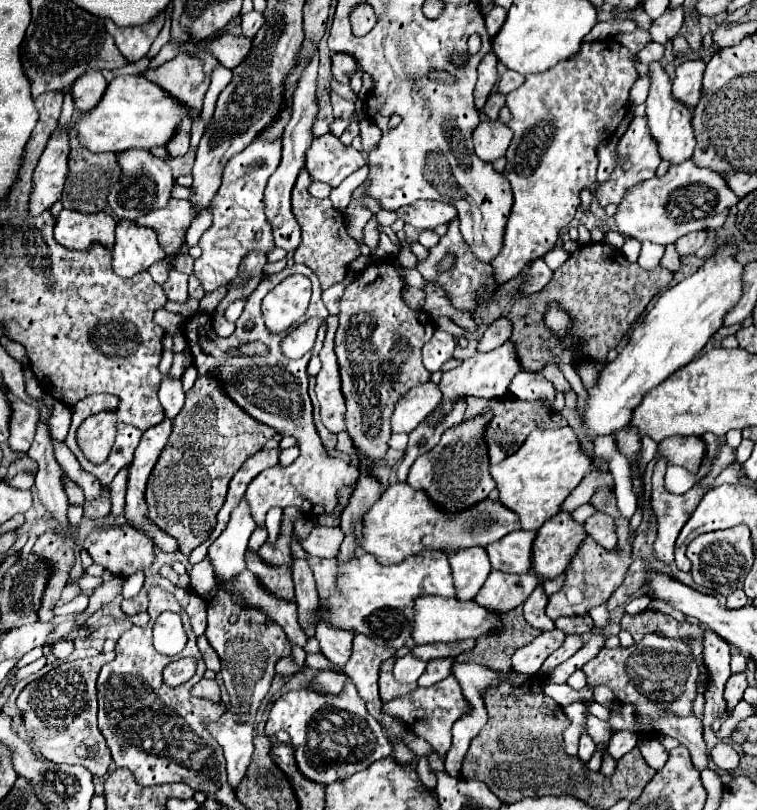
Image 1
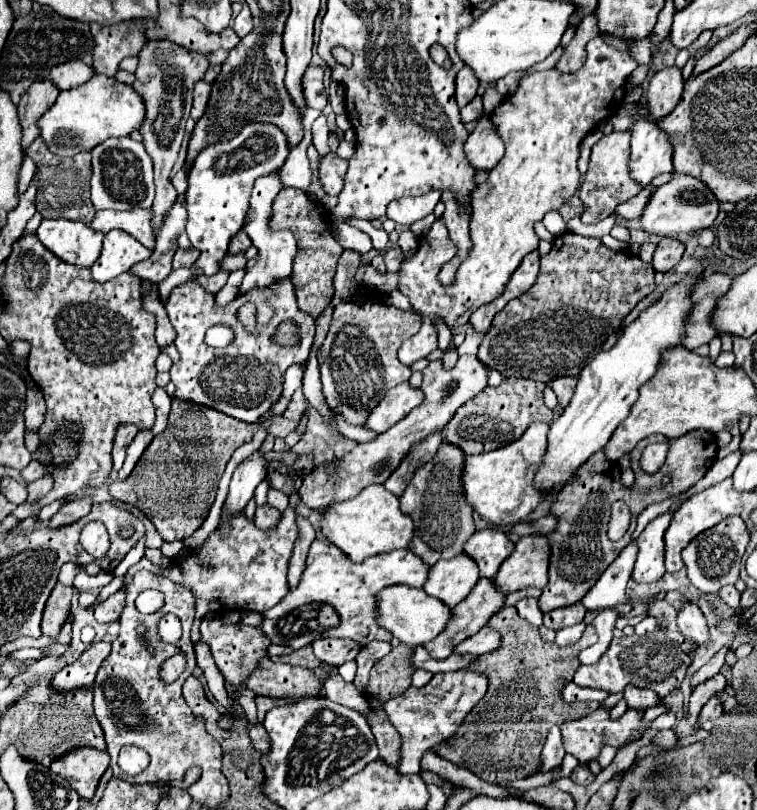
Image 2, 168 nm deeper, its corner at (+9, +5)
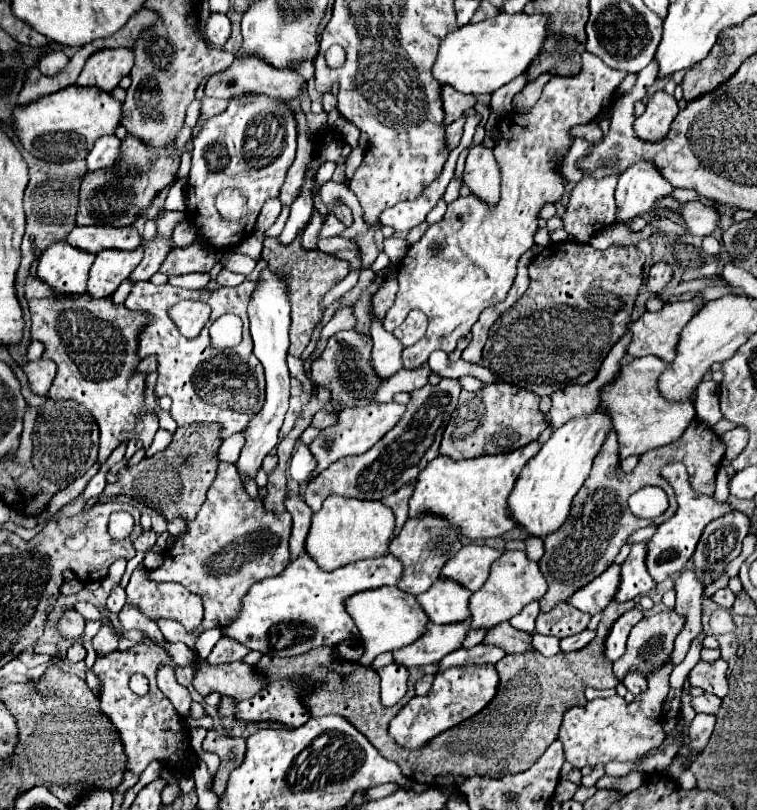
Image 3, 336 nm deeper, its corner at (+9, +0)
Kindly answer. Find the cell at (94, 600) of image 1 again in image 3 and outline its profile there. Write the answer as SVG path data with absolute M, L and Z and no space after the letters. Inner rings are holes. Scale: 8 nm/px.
M76 643L68 648L66 658L72 663L77 663L84 660L86 655L87 652L85 648L82 645Z

